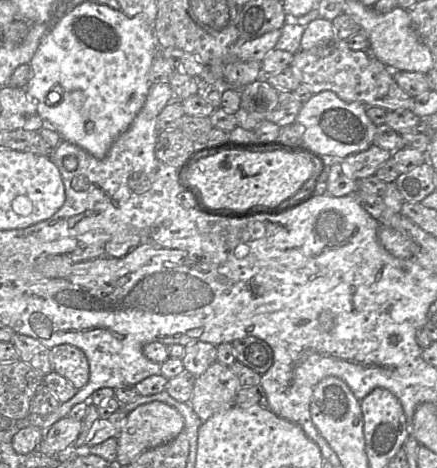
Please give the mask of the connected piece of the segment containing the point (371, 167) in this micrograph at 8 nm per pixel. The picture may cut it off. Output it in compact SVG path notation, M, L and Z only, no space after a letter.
M372 144L368 149L342 159L341 166L347 177L359 181L374 175L378 168L392 157L392 153Z

